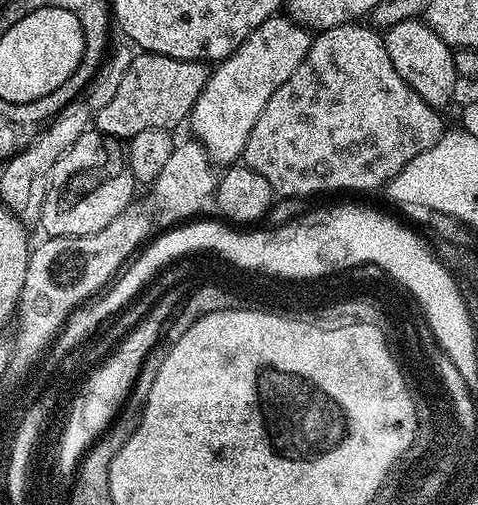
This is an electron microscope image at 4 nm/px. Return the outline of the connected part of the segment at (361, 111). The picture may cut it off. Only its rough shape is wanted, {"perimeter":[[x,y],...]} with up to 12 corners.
{"perimeter":[[315,33],[241,161],[275,195],[383,189],[444,133],[385,37]]}

